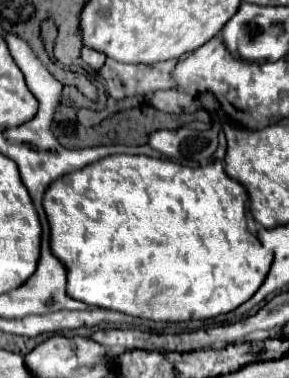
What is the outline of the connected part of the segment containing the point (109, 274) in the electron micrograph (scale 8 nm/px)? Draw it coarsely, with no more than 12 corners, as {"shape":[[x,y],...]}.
{"shape":[[221,161],[49,185],[69,295],[153,321],[249,301],[273,251]]}

